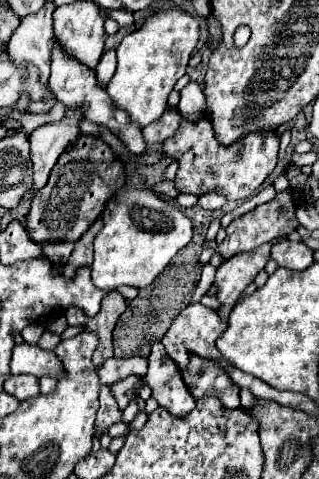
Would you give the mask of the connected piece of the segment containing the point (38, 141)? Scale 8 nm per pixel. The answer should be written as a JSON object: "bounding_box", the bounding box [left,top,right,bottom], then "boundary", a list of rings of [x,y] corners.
{"bounding_box":[31,107,85,189],"boundary":[[[67,107],[61,121],[49,121],[39,125],[31,135],[31,161],[33,161],[33,189],[41,189],[47,183],[49,171],[65,147],[79,137],[79,125],[85,119],[81,107]]]}

